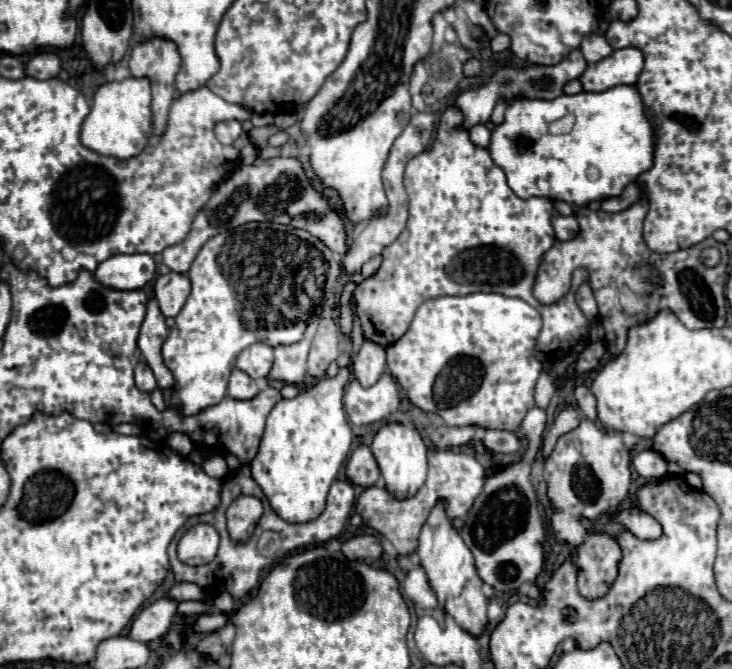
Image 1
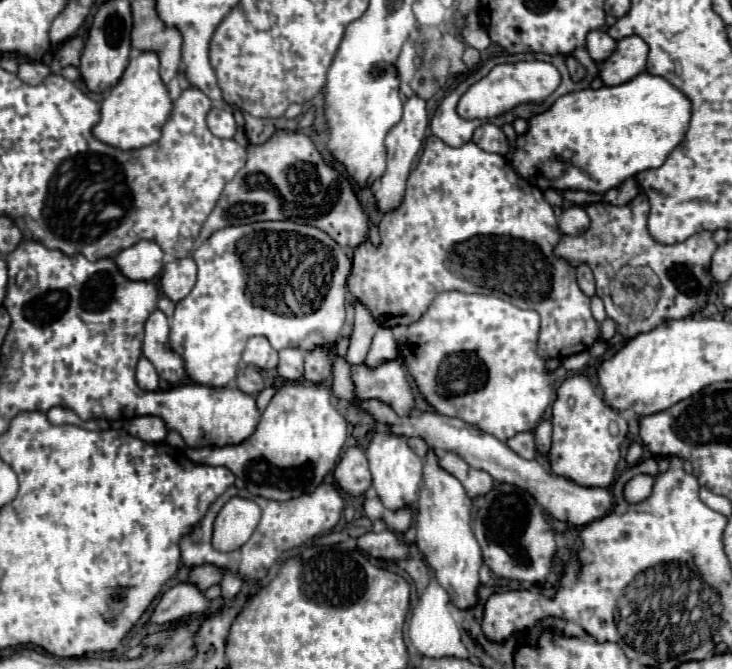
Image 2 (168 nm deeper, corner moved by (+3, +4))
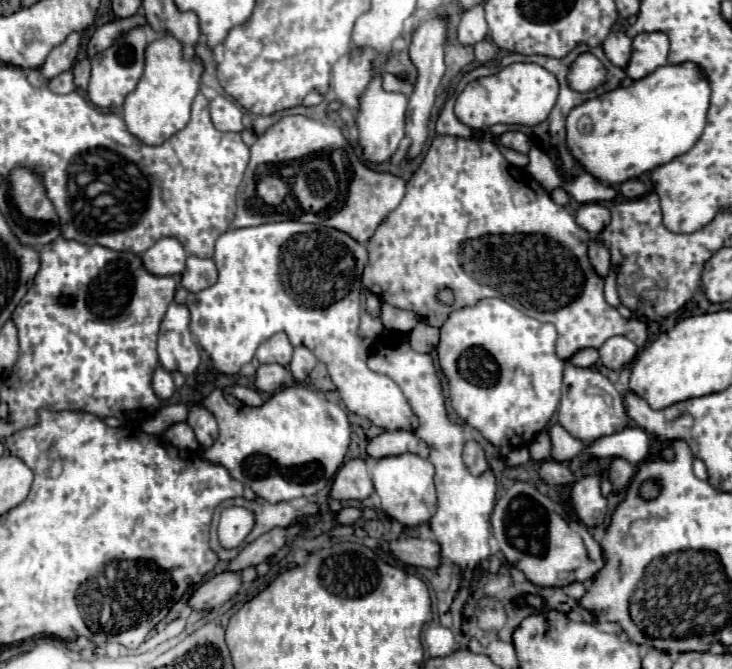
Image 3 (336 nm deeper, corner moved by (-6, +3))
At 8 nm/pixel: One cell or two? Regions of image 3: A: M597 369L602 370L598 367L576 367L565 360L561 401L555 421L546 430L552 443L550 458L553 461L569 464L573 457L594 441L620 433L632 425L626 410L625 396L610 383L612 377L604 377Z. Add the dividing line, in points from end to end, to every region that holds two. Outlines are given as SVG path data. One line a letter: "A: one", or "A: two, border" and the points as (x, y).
A: two, border (555, 421), (574, 436), (583, 447)

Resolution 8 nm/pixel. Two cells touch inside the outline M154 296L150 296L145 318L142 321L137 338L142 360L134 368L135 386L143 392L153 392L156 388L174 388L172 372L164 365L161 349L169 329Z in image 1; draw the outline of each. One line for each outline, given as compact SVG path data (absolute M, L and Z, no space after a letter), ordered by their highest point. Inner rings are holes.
M150 296L137 338L142 360L151 368L157 381L157 388L161 390L174 388L175 385L174 376L164 365L161 353L163 343L169 336L165 318L155 297Z
M139 361L134 368L133 374L135 386L138 387L139 390L150 393L157 388L157 381L154 377L154 373L152 372L151 368L148 367L146 361Z

